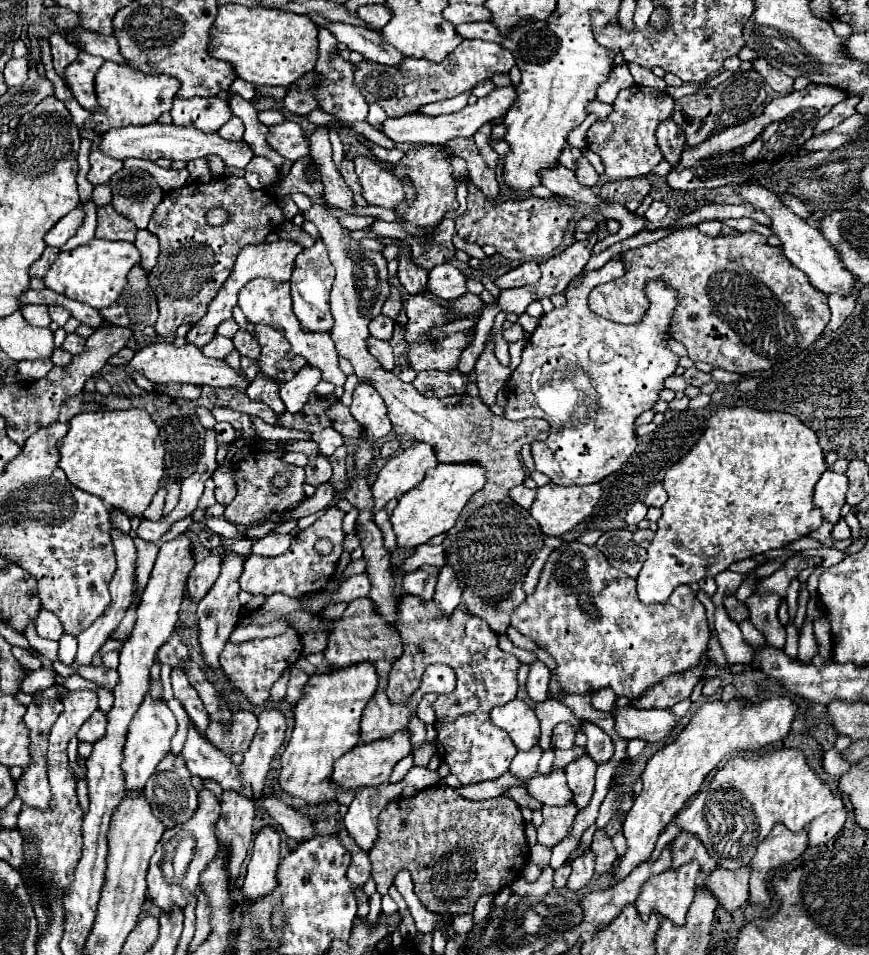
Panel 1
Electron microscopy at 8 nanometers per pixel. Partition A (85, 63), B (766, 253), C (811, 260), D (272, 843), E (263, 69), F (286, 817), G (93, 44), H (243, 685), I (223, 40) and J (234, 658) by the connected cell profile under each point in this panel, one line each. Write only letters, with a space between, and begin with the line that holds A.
A
B
C
D
E I
F
G
H J

